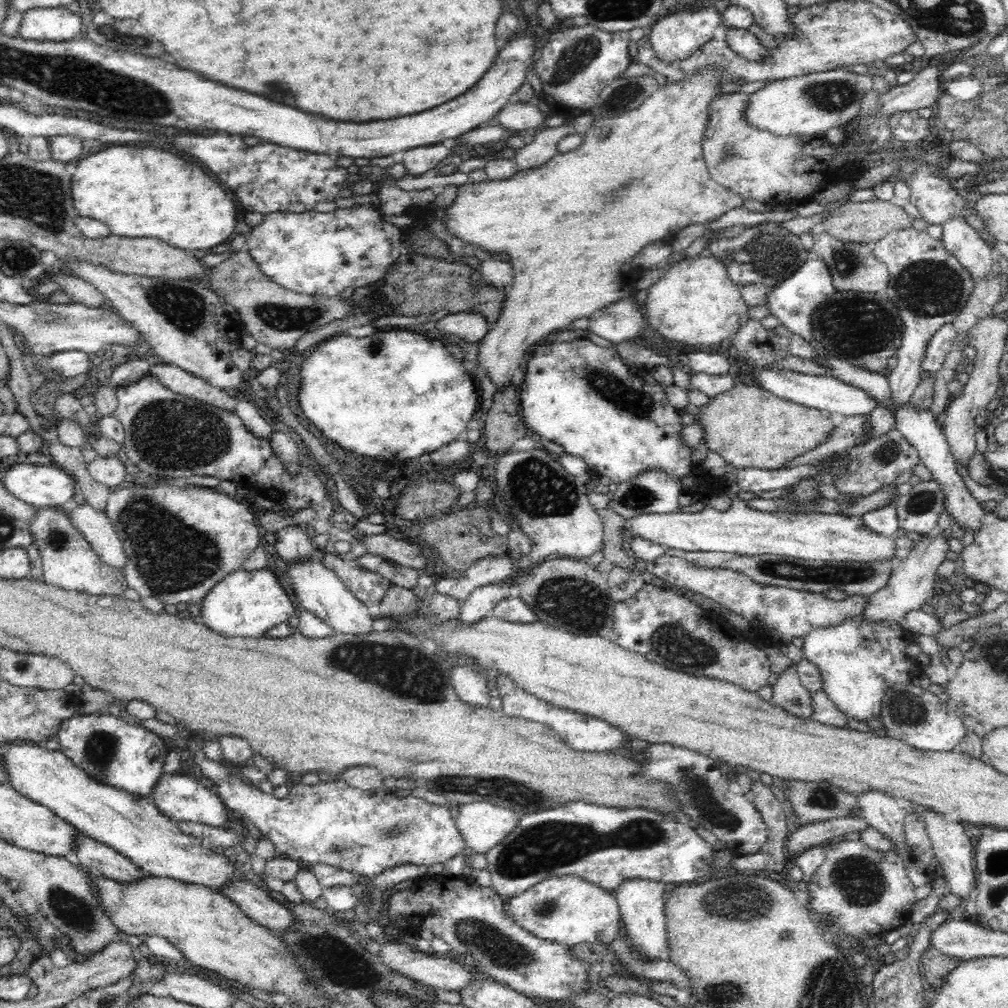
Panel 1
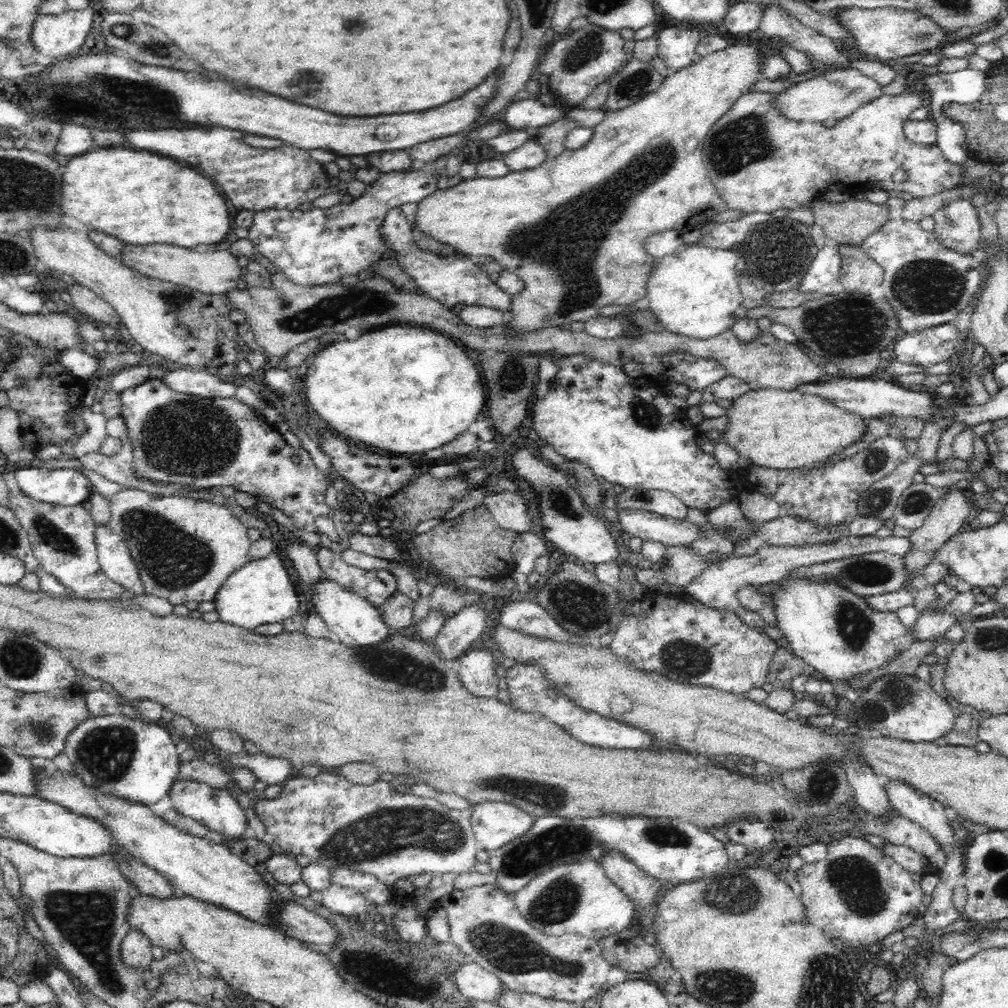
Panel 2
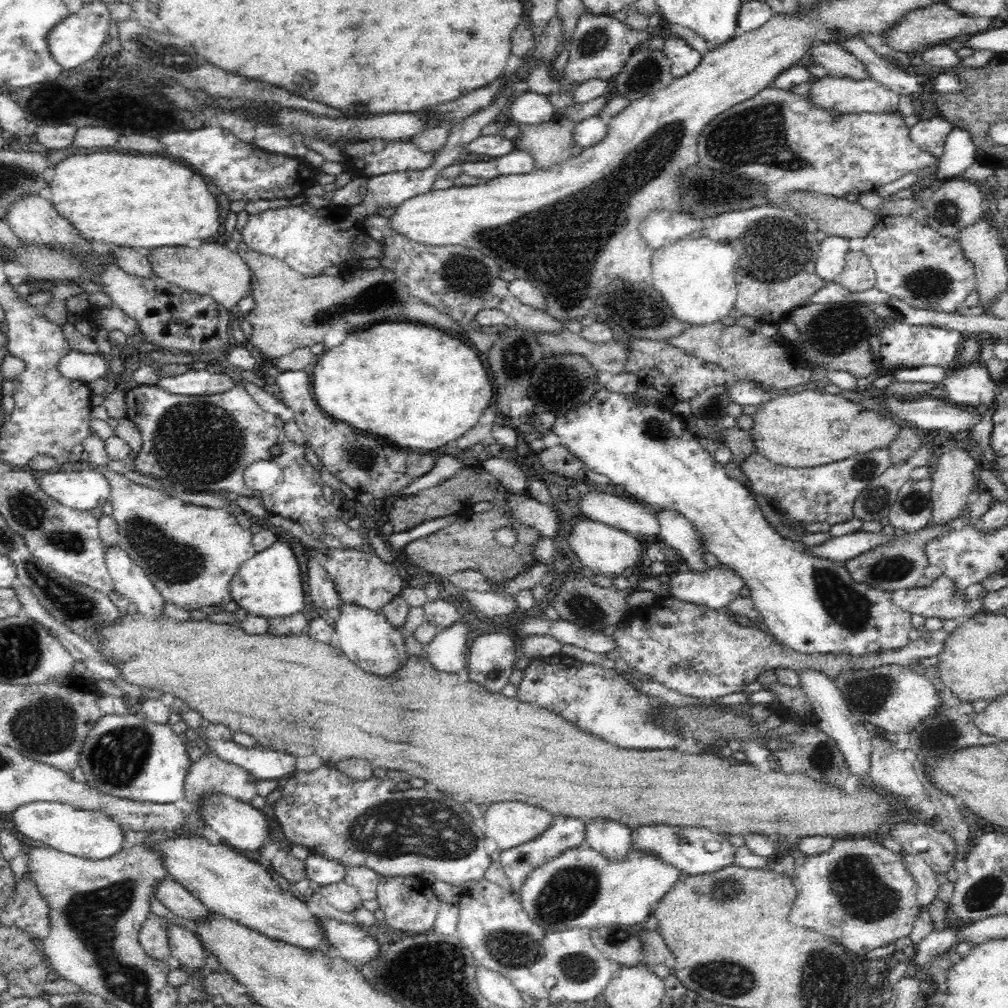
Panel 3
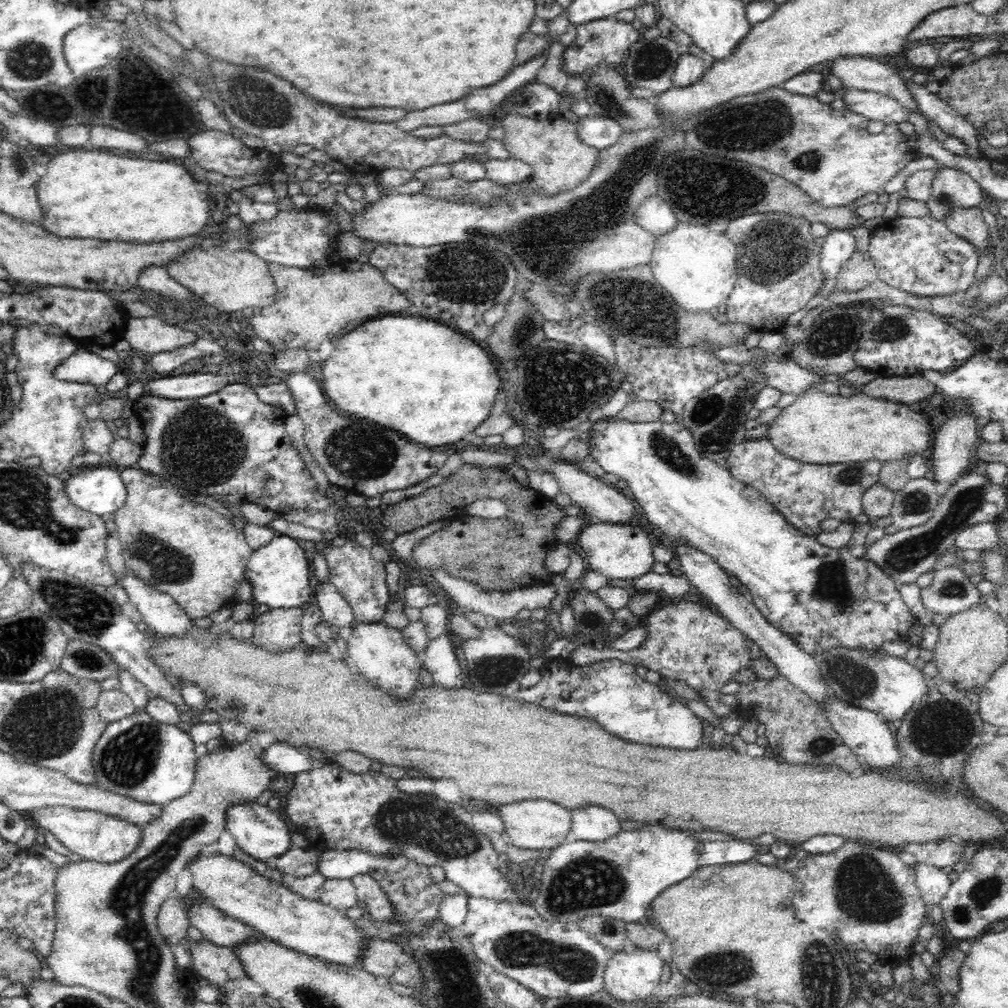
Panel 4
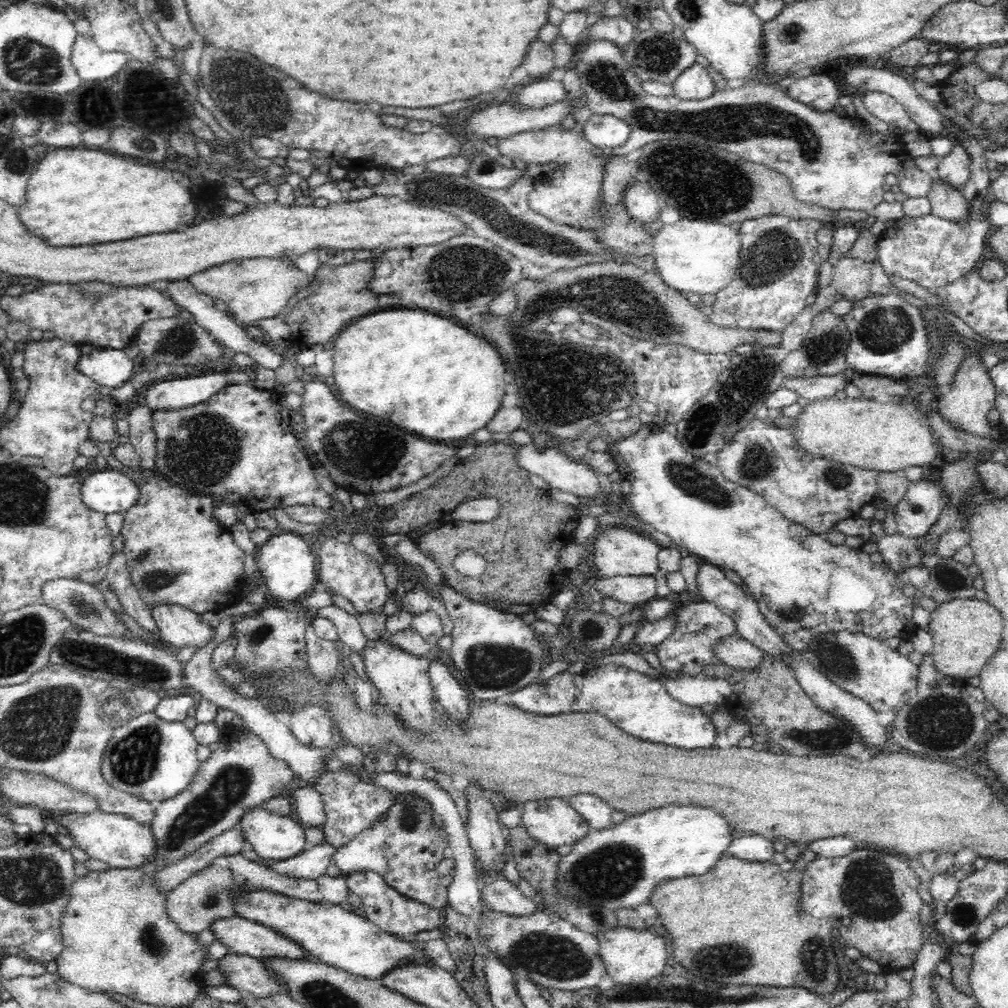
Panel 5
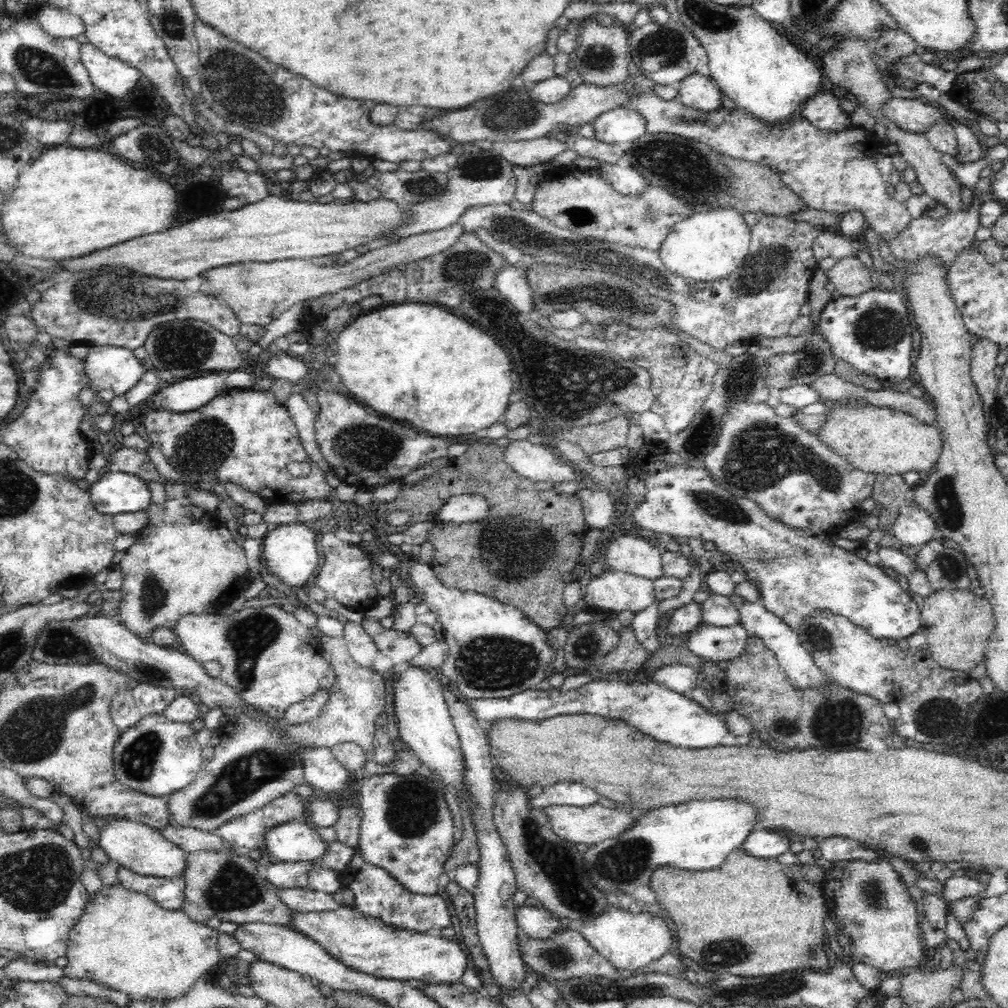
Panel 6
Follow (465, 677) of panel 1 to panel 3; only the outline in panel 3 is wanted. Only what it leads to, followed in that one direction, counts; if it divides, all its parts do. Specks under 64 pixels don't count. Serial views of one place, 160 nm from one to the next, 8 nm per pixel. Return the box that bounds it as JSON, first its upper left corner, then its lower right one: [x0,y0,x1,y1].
[466,634,516,693]

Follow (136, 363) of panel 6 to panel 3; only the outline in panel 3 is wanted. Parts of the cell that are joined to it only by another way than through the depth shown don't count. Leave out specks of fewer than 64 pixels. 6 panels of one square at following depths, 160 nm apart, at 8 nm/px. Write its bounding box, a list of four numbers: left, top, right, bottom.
[58,350,109,383]

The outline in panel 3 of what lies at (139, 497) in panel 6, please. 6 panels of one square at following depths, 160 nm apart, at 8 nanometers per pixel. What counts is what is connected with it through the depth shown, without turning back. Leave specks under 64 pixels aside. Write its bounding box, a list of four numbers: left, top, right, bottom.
[37,471,110,511]

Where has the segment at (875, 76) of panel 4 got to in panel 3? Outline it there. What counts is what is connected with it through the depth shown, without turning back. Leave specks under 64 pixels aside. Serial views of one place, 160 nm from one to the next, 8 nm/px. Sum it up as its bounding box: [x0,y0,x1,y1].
[812,42,868,79]

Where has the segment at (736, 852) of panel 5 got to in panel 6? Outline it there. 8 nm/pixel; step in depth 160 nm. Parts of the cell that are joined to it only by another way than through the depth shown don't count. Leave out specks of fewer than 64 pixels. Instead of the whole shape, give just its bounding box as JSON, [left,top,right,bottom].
[741,829,789,859]

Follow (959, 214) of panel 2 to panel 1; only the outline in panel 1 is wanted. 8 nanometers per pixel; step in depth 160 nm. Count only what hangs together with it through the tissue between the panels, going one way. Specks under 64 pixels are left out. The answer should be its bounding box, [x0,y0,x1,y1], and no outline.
[940,216,997,279]

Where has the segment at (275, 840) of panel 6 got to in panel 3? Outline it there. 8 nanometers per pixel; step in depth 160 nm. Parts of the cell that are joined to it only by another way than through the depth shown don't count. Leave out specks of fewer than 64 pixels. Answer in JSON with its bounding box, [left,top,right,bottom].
[202,796,270,850]

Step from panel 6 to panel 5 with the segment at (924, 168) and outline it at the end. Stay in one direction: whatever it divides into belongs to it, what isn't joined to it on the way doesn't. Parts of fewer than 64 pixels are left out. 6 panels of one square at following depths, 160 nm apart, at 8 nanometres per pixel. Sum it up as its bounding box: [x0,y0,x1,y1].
[928,180,971,222]

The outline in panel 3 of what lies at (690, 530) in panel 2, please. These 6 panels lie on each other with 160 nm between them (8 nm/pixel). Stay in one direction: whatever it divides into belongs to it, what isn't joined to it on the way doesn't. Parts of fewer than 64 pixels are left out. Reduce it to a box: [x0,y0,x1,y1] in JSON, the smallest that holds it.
[580,490,660,540]

